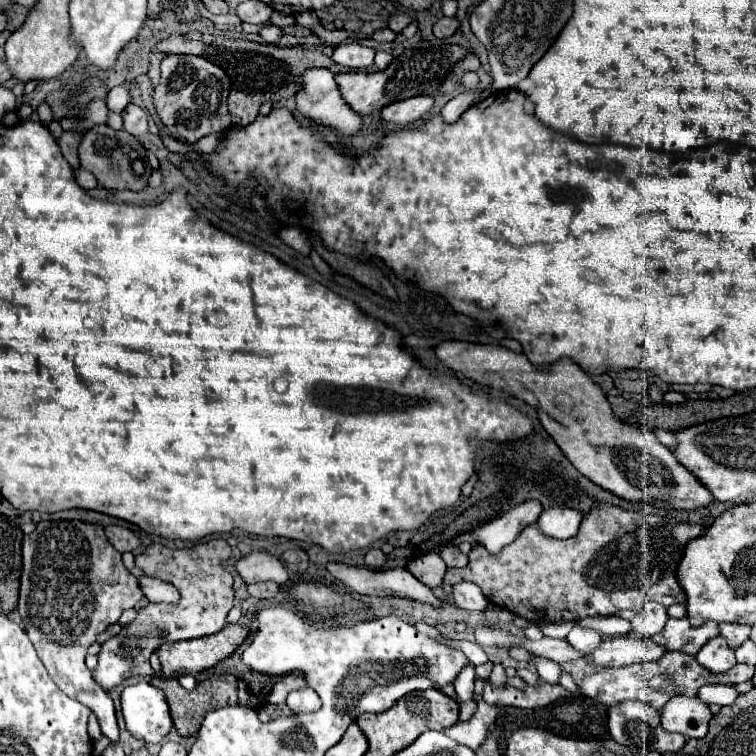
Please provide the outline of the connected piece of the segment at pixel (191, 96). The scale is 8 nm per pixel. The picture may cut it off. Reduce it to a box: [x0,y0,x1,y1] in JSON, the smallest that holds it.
[152,55,232,143]

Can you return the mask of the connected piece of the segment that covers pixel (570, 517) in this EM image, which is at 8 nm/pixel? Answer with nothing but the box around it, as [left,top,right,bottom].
[536,507,582,539]

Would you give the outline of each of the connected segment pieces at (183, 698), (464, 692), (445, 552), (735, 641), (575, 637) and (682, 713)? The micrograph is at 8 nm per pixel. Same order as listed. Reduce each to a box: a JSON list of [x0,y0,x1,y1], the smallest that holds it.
[[150,675,238,737],[454,665,474,703],[440,545,468,569],[720,623,750,649],[566,625,602,655],[662,697,712,739]]

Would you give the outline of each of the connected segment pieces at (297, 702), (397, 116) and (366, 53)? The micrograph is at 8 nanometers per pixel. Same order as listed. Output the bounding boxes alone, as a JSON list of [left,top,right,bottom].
[[286,689,320,713],[380,95,434,125],[332,43,374,71]]

